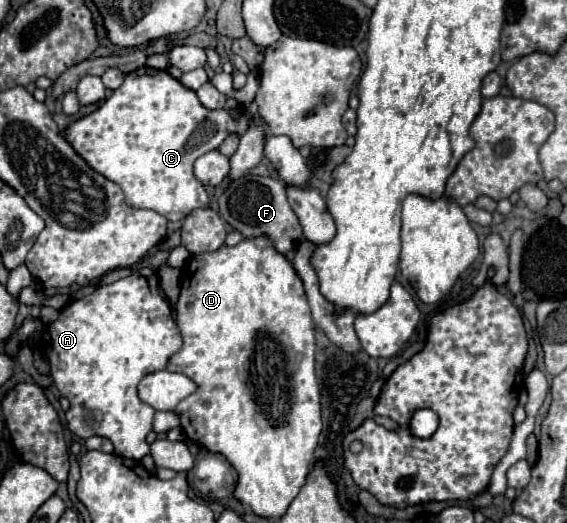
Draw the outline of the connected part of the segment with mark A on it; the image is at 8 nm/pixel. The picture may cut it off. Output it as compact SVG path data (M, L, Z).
M151 270L151 276L131 274L113 284L99 286L93 294L87 294L61 310L59 318L51 322L43 334L43 350L49 360L55 386L59 394L71 402L69 410L65 412L67 428L81 440L97 434L109 438L115 444L115 454L131 460L141 460L149 454L149 444L145 442L145 438L153 428L155 414L151 406L139 400L137 384L143 376L163 370L169 358L179 352L183 344L179 328L171 316L171 308L161 296L158 279L153 278L156 274L154 272Z

